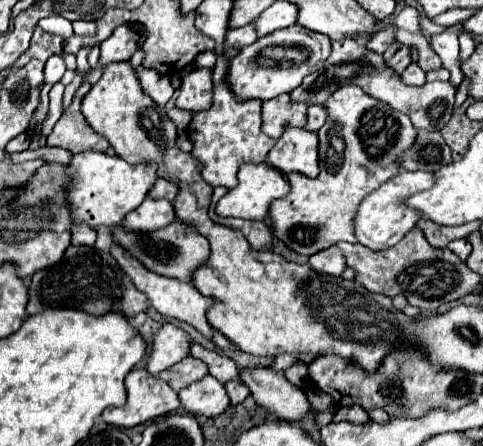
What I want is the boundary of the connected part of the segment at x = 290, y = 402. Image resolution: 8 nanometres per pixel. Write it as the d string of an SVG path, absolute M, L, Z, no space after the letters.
M267 367L239 369L239 379L249 387L251 397L279 419L299 421L311 409L303 389L291 385L281 371Z

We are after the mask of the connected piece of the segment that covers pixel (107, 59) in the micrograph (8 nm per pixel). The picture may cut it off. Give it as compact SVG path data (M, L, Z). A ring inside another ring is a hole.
M129 25L117 27L111 37L107 41L103 41L101 47L101 55L99 55L99 63L101 67L109 65L109 63L121 63L127 61L143 43L143 35L139 35L139 31L135 31Z

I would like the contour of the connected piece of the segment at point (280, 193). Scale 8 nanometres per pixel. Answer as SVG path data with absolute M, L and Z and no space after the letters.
M267 163L241 165L237 171L237 179L239 179L239 183L233 189L229 189L215 205L215 213L219 217L239 217L239 219L251 219L251 221L265 221L271 201L285 197L289 193L287 177L281 175L277 169L271 169Z

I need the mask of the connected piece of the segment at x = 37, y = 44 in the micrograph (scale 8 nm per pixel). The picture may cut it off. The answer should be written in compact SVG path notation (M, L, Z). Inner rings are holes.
M37 25L29 49L21 55L21 59L17 59L17 61L13 63L13 71L19 69L19 67L23 67L29 59L41 59L41 61L47 61L51 55L59 55L61 51L63 51L63 37L45 33L45 31Z

